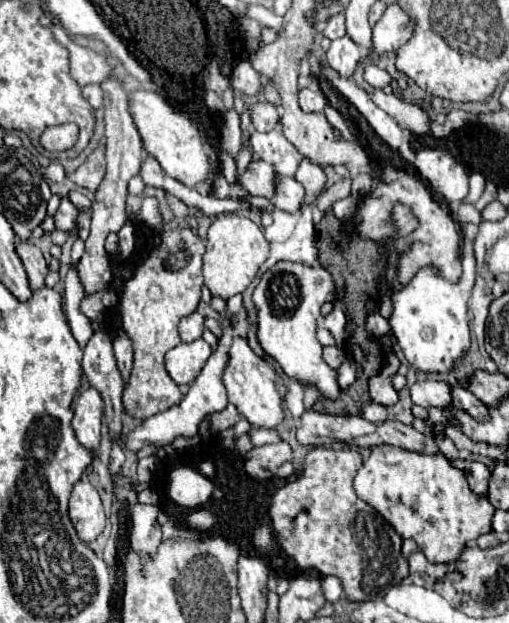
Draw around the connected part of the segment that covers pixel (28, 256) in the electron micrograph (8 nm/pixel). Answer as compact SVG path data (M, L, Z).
M18 240L16 244L16 254L20 256L26 272L28 272L28 280L30 280L30 286L32 290L38 290L44 286L44 278L48 274L48 266L46 266L46 260L40 252L38 246L34 246L32 242L26 242L26 240Z

